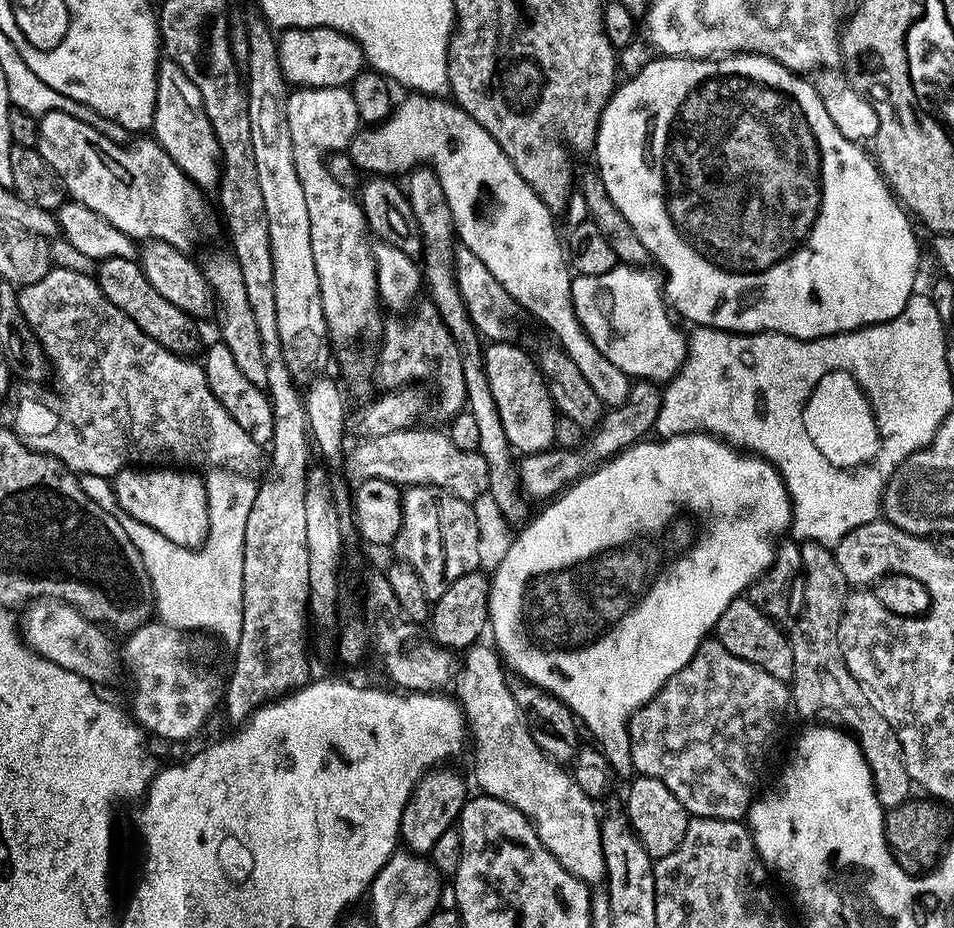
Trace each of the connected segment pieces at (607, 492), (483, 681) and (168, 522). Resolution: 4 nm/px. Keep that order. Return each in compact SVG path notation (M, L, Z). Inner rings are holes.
M691 432L685 436L648 438L634 444L599 468L592 469L587 476L580 477L575 484L543 506L545 508L536 517L533 515L523 525L525 528L520 533L515 533L505 558L491 573L487 627L500 651L499 659L513 673L516 671L521 681L557 696L568 705L573 713L578 714L583 727L592 731L593 738L597 740L593 741L606 754L615 775L631 777L634 769L628 723L632 716L642 705L653 700L668 680L688 665L690 658L694 658L700 643L709 639L718 618L722 618L722 610L726 610L730 602L741 599L742 594L747 593L773 567L776 548L772 545L772 539L783 532L787 533L792 527L792 496L779 470L770 461L734 448L718 436ZM600 688L608 688L608 708L596 708L592 701L603 698L604 692Z
M499 659L493 660L468 660L464 664L464 673L460 676L460 696L458 695L459 703L464 709L464 718L470 729L471 739L476 739L476 780L480 783L479 791L486 796L493 796L499 800L505 800L510 806L514 806L527 820L532 821L532 825L536 827L538 838L546 846L546 850L550 850L550 854L554 854L554 858L558 858L558 862L567 872L574 874L579 880L584 881L589 886L595 886L596 883L605 879L604 871L606 870L606 862L602 854L602 842L600 841L600 822L601 817L596 816L597 805L586 794L582 794L581 788L578 787L578 782L574 782L571 771L567 767L561 766L556 761L550 759L546 753L539 748L538 742L533 736L533 729L530 727L529 721L526 719L525 709L520 708L516 701L516 693L513 686L508 685L509 673L506 671L505 665Z
M129 466L121 469L111 484L119 508L138 518L138 522L158 530L170 538L170 542L198 548L208 537L208 499L203 479L195 471L173 470L168 466L156 466L151 470L144 466Z

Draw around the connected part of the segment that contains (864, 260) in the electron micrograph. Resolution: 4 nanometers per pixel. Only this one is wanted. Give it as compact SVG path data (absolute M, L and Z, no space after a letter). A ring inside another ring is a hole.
M733 54L723 58L709 58L706 60L693 60L687 56L660 56L655 58L637 76L632 76L628 81L621 83L608 99L608 104L602 110L600 121L598 122L598 134L596 135L596 146L594 157L596 156L595 171L602 178L606 186L606 194L610 194L614 206L622 210L622 218L634 226L634 234L642 238L642 246L646 246L649 257L653 261L664 267L664 272L668 275L666 280L666 300L673 309L676 308L691 323L696 326L706 328L720 328L724 332L734 332L737 334L747 334L750 332L781 332L787 336L793 336L799 340L817 340L823 336L837 336L843 332L853 332L859 328L869 328L872 324L881 324L890 318L898 318L906 306L906 302L917 291L916 288L916 267L920 264L920 244L912 241L911 219L904 220L903 211L896 212L898 201L895 195L890 194L888 181L883 179L879 171L874 170L874 160L871 155L863 152L861 145L850 138L842 138L842 133L834 122L830 122L830 114L826 114L826 106L822 106L822 98L818 98L816 85L811 79L803 75L791 72L786 66L782 66L777 60L771 60L765 56L753 56L751 54Z

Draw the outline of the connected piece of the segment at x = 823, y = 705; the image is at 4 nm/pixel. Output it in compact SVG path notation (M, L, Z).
M804 542L799 547L804 609L800 612L800 633L791 637L794 674L790 681L790 700L794 712L796 708L797 714L805 716L808 722L839 726L851 733L870 766L878 802L885 810L893 810L909 799L911 792L908 791L913 791L914 785L908 777L896 732L890 722L886 722L864 685L850 674L840 649L840 623L850 591L849 582L829 545Z

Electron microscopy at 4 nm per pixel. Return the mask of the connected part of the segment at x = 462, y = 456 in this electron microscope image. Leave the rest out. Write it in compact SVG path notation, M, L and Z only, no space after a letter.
M413 426L398 429L383 436L359 441L353 451L347 453L346 461L355 479L382 478L392 484L405 487L430 485L472 503L488 491L489 468L480 452L464 451L455 446L445 431Z

